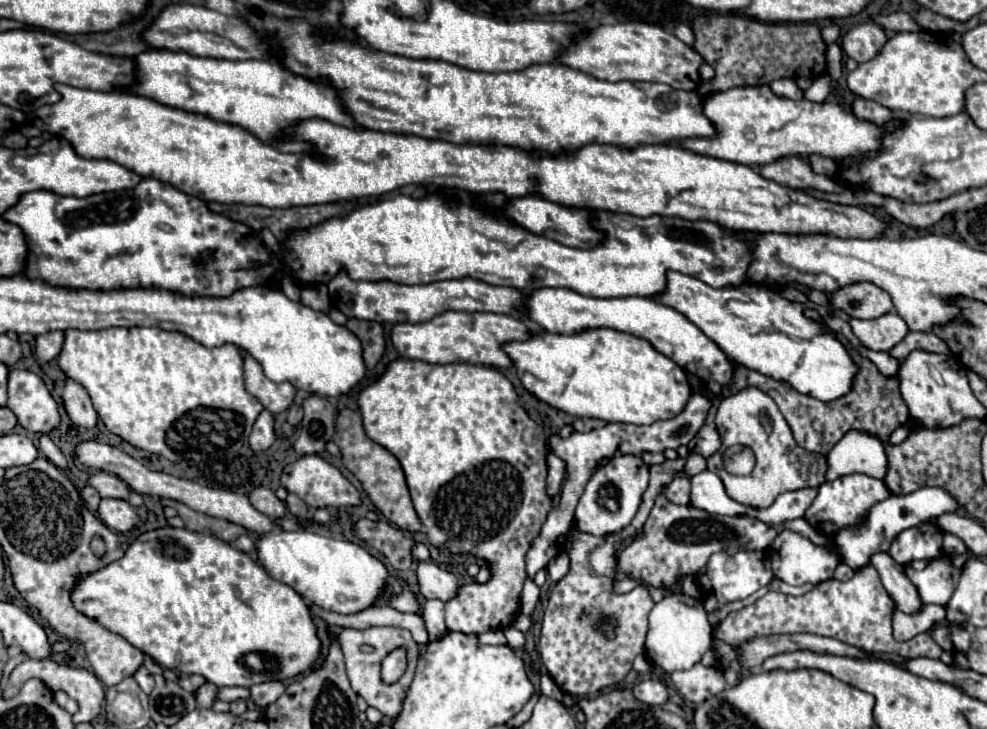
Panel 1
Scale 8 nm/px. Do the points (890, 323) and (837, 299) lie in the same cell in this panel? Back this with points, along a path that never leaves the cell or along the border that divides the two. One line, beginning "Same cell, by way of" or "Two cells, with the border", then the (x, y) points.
Two cells, with the border (848, 319), (876, 319), (876, 317), (882, 317), (882, 315), (886, 315), (886, 313), (890, 313), (890, 311), (894, 310)

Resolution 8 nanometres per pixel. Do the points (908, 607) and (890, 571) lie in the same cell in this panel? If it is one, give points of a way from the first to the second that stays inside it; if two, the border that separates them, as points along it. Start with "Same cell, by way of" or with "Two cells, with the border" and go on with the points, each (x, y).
Same cell, by way of (900, 586)

